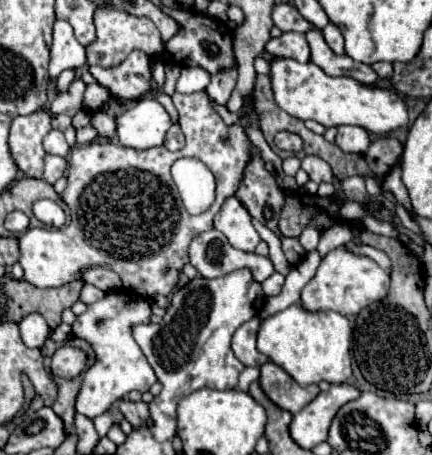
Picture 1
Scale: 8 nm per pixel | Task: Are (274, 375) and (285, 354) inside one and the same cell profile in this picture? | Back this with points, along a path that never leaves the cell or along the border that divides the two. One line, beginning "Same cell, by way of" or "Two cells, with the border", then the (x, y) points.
Two cells, with the border (269, 361), (283, 368), (300, 386), (318, 385)

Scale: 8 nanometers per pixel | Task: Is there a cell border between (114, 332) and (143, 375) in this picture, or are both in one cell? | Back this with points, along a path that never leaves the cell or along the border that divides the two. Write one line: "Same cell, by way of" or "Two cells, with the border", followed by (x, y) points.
Same cell, by way of (134, 372)

